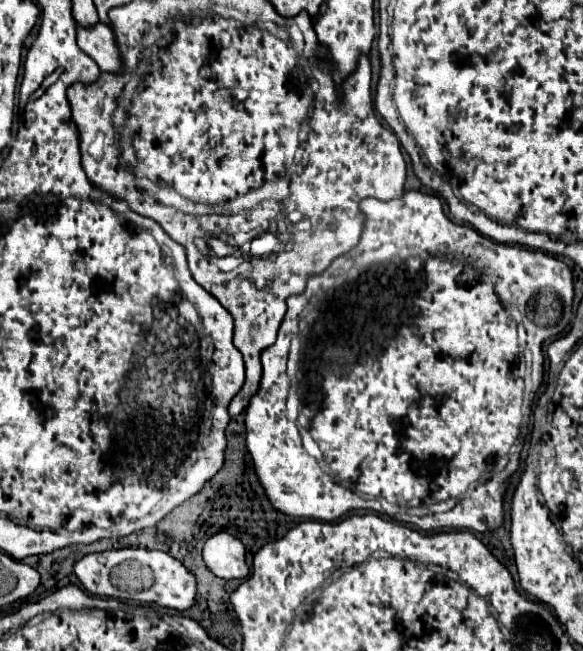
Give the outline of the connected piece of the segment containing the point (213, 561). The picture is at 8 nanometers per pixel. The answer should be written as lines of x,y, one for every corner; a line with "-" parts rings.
218,532
206,540
202,558
210,572
216,574
218,578
232,580
248,576
244,546
238,538
234,538
228,532

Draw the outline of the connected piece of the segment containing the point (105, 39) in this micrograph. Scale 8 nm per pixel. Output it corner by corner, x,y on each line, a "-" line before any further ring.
96,22
96,26
76,26
78,28
78,46
94,58
100,70
118,72
120,70
120,54
114,42
112,30
104,26
104,22

